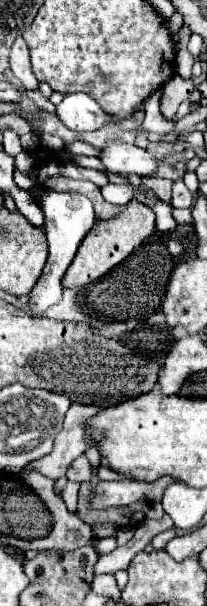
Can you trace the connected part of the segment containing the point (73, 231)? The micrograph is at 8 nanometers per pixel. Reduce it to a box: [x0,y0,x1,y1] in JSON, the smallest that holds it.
[28,189,96,317]

